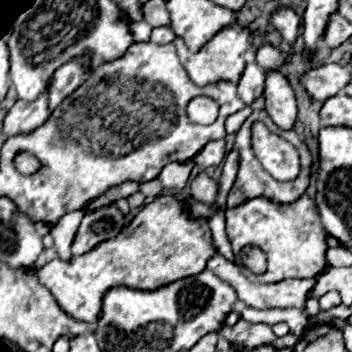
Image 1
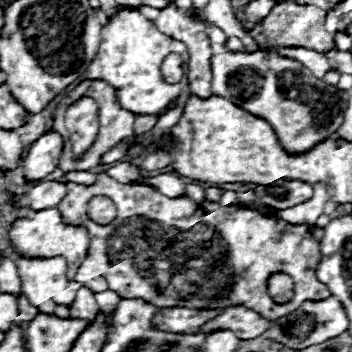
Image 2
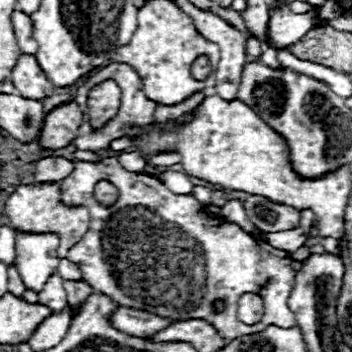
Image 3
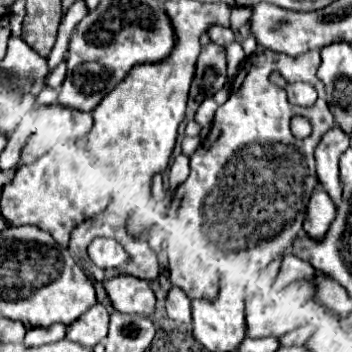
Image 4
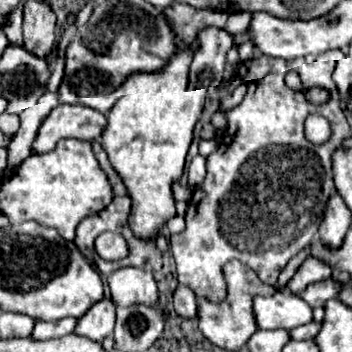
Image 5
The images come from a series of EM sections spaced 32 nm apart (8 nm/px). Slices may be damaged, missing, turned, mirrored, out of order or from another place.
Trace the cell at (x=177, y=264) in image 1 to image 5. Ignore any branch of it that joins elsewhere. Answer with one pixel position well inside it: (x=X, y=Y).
(x=149, y=134)

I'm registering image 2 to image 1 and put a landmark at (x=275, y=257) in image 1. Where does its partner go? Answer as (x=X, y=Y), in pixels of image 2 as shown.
(x=155, y=53)

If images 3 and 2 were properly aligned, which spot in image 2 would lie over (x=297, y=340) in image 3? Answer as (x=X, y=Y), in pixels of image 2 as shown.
(x=334, y=310)

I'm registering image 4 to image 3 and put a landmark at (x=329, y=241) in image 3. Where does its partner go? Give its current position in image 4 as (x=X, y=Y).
(x=232, y=18)

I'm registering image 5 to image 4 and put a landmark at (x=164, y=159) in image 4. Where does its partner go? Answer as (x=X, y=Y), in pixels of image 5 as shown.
(x=180, y=161)

